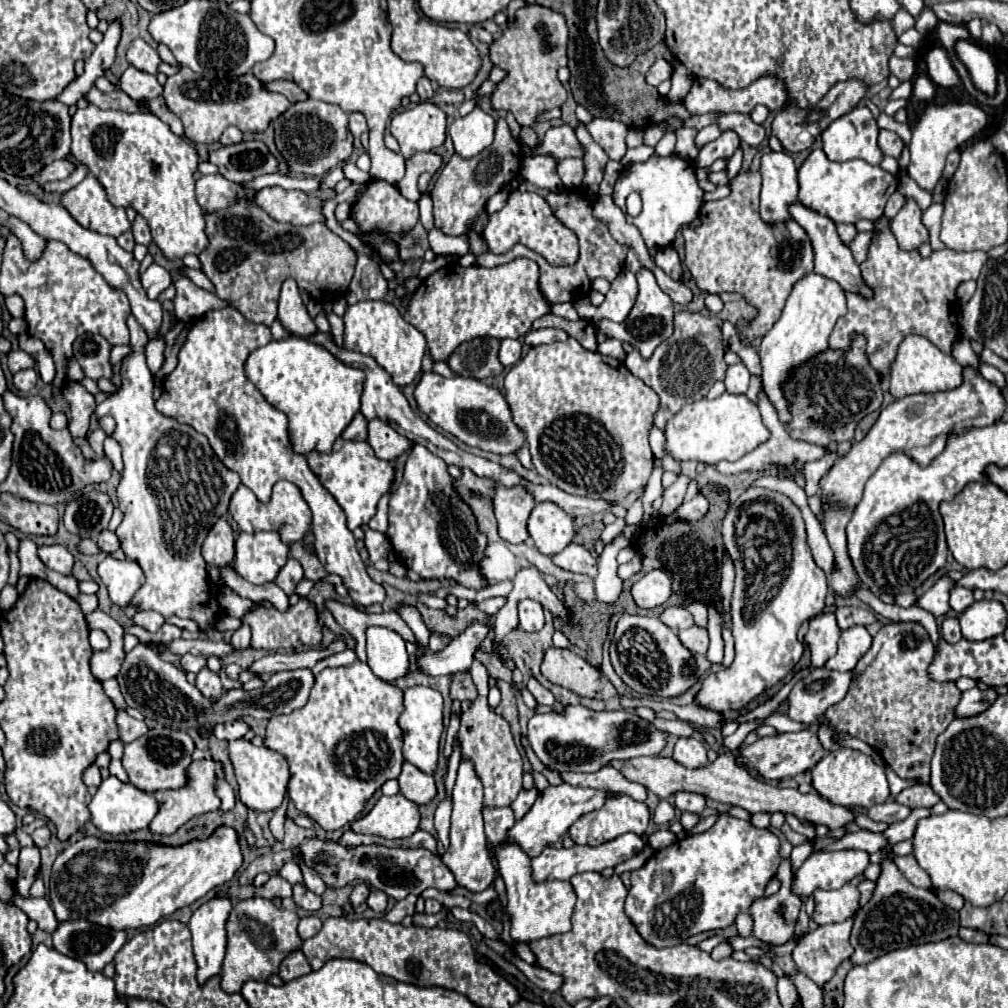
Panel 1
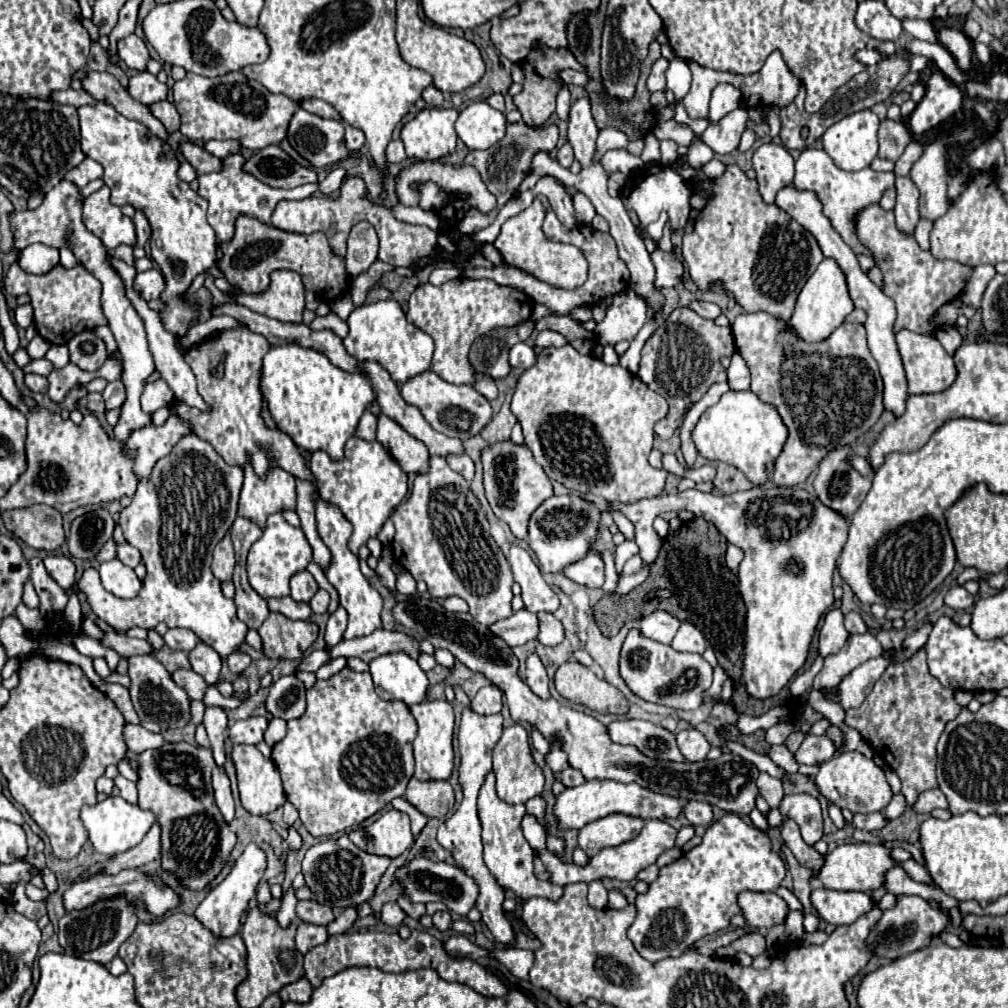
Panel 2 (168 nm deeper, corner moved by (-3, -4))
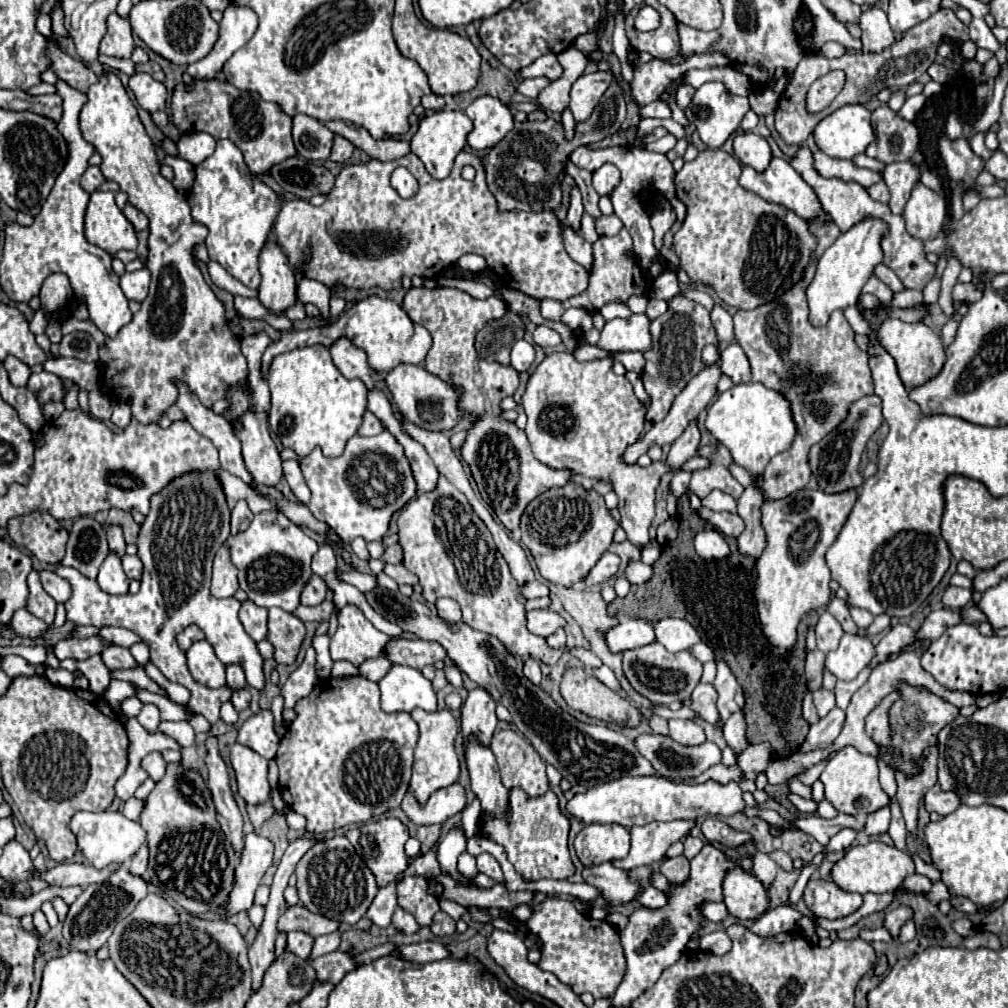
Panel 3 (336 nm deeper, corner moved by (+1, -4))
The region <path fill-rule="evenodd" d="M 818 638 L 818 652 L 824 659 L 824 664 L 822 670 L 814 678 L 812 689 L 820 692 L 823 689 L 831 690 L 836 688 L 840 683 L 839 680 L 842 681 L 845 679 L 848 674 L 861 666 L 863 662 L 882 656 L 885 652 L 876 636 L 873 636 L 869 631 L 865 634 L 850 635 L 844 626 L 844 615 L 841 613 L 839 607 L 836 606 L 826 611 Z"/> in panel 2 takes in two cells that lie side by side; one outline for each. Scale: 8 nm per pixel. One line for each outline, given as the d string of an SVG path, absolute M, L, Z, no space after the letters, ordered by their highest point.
M834 606L832 609L828 609L818 637L819 655L825 659L826 656L839 653L849 636L849 632L844 626L844 615L839 607Z
M869 631L850 635L839 653L826 656L822 670L814 678L812 689L821 692L836 688L839 680L845 679L866 660L882 656L884 652L879 640Z

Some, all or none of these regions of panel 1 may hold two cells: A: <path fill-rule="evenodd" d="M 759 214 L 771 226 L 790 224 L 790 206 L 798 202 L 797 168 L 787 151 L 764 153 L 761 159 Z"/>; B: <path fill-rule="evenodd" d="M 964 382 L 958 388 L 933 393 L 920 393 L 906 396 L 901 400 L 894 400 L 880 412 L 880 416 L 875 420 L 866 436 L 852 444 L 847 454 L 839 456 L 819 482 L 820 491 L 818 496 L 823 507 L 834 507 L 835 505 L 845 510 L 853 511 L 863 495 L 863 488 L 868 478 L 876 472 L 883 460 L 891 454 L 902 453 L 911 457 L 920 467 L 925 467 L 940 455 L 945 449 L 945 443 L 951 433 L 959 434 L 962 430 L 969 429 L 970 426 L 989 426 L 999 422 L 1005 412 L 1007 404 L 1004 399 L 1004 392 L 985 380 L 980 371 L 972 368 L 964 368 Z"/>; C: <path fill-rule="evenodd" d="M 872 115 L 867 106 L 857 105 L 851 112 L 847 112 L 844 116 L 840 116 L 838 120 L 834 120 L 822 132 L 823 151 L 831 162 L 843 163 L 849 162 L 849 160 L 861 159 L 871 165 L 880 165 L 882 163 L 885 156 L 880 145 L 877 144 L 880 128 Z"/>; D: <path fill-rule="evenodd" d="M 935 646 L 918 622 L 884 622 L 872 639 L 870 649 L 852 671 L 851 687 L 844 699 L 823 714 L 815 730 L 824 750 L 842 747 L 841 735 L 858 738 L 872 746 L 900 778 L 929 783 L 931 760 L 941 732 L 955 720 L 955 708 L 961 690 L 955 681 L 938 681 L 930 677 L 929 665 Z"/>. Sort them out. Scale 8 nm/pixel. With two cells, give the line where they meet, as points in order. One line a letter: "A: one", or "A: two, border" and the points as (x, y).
A: one
B: one
C: one
D: one

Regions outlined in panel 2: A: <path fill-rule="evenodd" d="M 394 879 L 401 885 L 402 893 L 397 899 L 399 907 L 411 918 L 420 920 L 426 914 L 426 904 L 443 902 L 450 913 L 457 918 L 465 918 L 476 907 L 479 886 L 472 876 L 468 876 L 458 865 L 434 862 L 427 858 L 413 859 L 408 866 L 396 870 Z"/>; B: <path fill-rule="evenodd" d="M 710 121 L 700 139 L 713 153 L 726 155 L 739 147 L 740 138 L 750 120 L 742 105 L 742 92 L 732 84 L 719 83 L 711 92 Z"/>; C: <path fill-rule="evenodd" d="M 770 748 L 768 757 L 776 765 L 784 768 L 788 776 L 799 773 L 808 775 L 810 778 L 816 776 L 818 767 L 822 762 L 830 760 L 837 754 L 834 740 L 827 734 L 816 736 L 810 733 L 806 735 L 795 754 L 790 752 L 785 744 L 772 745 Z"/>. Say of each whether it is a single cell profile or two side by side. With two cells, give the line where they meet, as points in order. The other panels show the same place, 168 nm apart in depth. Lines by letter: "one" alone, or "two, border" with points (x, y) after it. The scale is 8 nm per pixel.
A: two, border (401, 893), (411, 900), (422, 902), (425, 905)
B: two, border (742, 105), (728, 111), (721, 118), (710, 123)
C: two, border (794, 754), (794, 757), (800, 763), (816, 764), (818, 766)

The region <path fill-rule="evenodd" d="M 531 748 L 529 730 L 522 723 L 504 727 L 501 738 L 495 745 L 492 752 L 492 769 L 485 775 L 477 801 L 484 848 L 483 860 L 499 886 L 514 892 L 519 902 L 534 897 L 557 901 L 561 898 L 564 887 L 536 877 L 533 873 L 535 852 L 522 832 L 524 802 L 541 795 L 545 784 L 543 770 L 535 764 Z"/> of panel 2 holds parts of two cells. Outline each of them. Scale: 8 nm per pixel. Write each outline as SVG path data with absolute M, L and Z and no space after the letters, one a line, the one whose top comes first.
M514 723L504 727L501 738L492 752L492 769L496 774L496 791L499 799L509 804L519 804L543 792L545 776L543 770L535 764L531 748L529 730L525 724Z
M494 769L485 775L485 781L479 789L477 807L482 829L483 860L499 886L514 892L519 902L534 897L544 897L553 901L559 900L564 887L558 886L554 882L539 880L533 873L535 852L527 843L521 826L522 818L525 815L525 805L524 803L509 804L499 799Z

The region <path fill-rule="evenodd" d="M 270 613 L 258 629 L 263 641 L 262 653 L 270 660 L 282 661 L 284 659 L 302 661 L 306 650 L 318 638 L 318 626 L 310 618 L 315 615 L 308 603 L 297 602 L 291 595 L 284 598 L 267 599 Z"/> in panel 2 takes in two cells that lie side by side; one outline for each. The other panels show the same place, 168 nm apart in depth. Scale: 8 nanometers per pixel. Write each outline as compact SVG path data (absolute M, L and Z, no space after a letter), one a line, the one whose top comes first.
M291 595L284 598L267 599L267 605L270 612L279 612L293 621L310 620L315 615L308 603L297 602L291 598Z
M270 612L268 618L259 627L258 633L263 641L262 653L265 658L275 661L282 661L286 658L302 661L306 650L318 638L318 626L310 620L293 621L279 612Z

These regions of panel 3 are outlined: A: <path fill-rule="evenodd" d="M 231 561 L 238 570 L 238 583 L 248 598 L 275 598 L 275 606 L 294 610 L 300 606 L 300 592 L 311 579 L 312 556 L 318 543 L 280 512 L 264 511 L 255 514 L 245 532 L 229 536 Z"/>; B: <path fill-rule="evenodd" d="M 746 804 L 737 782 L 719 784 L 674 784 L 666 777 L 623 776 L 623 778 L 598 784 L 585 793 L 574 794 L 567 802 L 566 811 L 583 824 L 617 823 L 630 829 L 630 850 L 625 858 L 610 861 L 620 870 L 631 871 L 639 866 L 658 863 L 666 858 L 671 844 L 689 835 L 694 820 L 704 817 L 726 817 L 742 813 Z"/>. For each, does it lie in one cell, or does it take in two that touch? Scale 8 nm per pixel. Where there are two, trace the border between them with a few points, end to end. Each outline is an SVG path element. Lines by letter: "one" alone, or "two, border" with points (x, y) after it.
A: one
B: two, border (693, 821), (688, 819), (654, 820), (643, 824), (636, 824), (630, 829)

